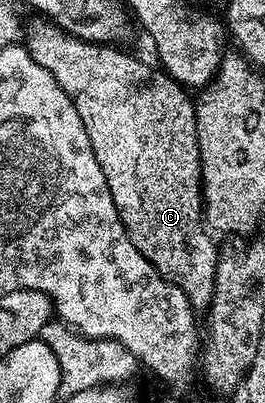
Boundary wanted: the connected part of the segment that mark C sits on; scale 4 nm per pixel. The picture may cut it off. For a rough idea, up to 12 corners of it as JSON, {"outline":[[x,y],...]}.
{"outline":[[28,19],[128,238],[192,308],[221,252],[192,97]]}

